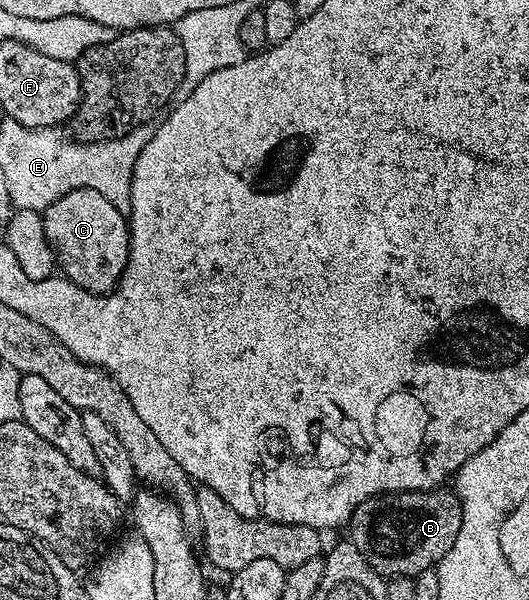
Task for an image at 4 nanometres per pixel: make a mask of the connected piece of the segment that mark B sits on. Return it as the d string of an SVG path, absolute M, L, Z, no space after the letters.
M443 486L432 488L430 492L384 494L361 502L361 506L353 510L349 539L380 576L418 578L432 571L445 554L449 554L453 542L457 542L462 517L459 497Z

